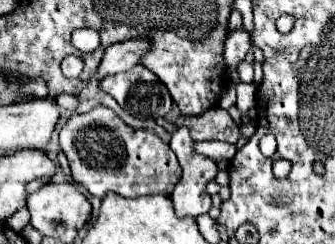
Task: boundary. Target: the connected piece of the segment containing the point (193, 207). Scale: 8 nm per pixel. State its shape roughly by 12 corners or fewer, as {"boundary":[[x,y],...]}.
{"boundary":[[187,127],[171,137],[183,177],[171,193],[179,217],[209,213],[217,165],[193,149]]}

